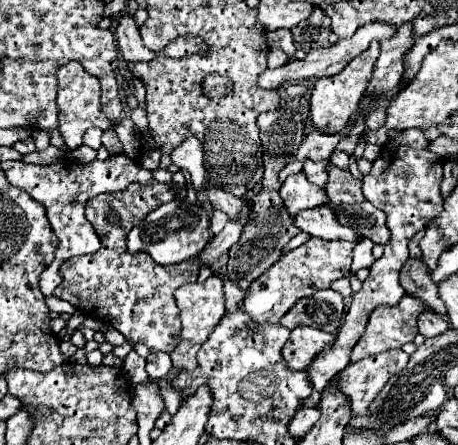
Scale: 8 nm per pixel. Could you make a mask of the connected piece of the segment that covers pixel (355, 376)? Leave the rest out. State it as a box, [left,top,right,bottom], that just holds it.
[331,349,409,415]

